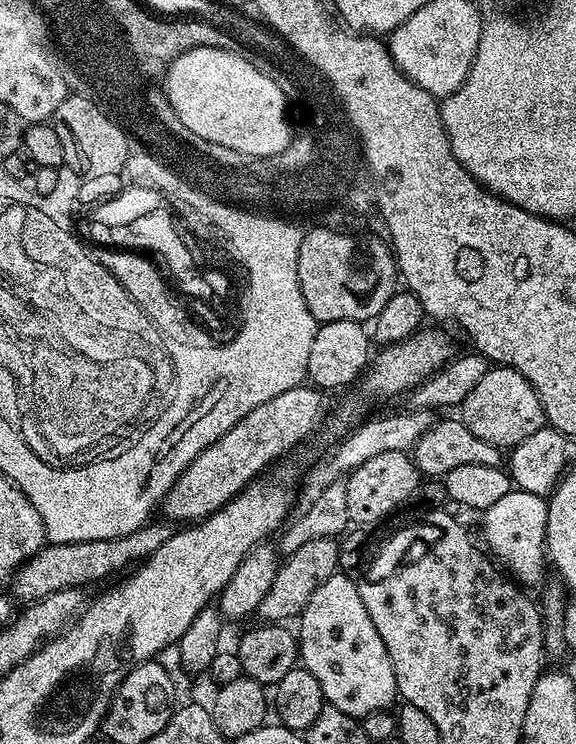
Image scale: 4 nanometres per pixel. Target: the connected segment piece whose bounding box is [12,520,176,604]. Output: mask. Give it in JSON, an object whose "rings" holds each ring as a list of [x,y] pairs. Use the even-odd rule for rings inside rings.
{"rings":[[[152,520],[149,521],[147,524],[144,524],[142,527],[140,527],[136,531],[132,531],[127,536],[123,536],[122,538],[118,539],[99,539],[98,542],[82,542],[82,543],[66,543],[66,544],[48,544],[45,545],[43,548],[41,548],[39,551],[35,553],[35,555],[32,556],[31,559],[29,559],[26,563],[23,564],[19,568],[19,570],[16,572],[16,575],[13,577],[12,580],[12,587],[14,586],[14,590],[12,590],[13,595],[19,600],[19,598],[23,601],[21,603],[29,604],[29,603],[35,603],[38,600],[41,600],[43,597],[48,597],[52,593],[56,593],[58,590],[62,589],[68,589],[73,587],[83,587],[83,586],[89,586],[88,584],[92,582],[98,581],[100,578],[104,578],[108,575],[110,575],[113,571],[118,572],[122,569],[124,569],[130,562],[136,560],[135,562],[142,562],[147,559],[147,556],[154,553],[155,550],[158,550],[160,546],[162,546],[162,543],[168,542],[170,538],[173,537],[175,530],[175,527],[168,523],[167,521],[161,520],[162,522],[158,522],[158,520]]]}

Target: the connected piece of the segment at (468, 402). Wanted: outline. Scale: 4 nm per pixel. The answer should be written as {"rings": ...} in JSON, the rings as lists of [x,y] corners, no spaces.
{"rings":[[[503,366],[489,367],[486,378],[482,378],[459,405],[458,416],[471,432],[478,434],[478,438],[501,450],[511,449],[512,445],[522,442],[522,438],[530,438],[534,430],[546,424],[542,402],[538,402],[538,394],[534,394],[530,382],[513,368]]]}

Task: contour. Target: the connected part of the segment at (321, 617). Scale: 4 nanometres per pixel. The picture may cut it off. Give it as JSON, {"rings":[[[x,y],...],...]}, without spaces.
{"rings":[[[332,576],[318,590],[298,617],[299,663],[322,686],[325,701],[342,714],[362,718],[374,710],[391,709],[397,703],[396,679],[386,642],[374,630],[366,606],[362,606],[360,589],[351,576]]]}

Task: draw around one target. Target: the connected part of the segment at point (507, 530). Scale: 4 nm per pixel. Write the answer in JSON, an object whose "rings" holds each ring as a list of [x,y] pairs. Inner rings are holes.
{"rings":[[[513,490],[505,494],[499,502],[494,502],[494,506],[483,509],[482,516],[484,516],[485,540],[483,543],[486,545],[487,551],[521,585],[529,586],[528,584],[540,583],[543,585],[545,583],[544,564],[546,568],[547,499],[538,494]]]}

